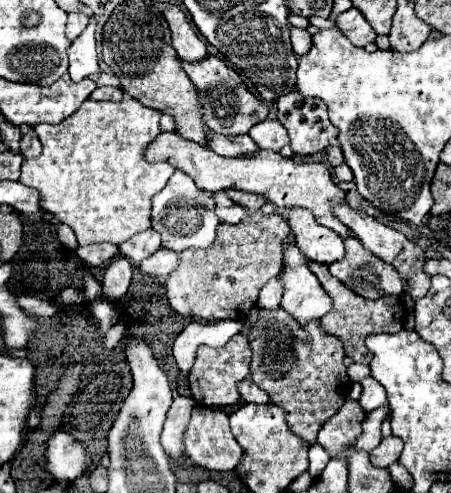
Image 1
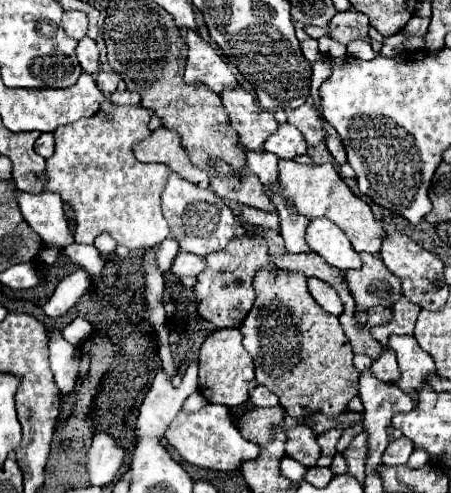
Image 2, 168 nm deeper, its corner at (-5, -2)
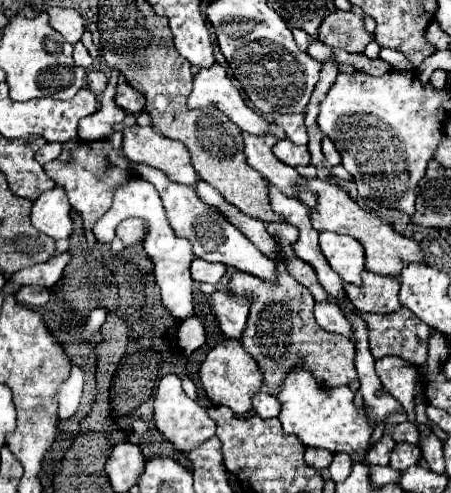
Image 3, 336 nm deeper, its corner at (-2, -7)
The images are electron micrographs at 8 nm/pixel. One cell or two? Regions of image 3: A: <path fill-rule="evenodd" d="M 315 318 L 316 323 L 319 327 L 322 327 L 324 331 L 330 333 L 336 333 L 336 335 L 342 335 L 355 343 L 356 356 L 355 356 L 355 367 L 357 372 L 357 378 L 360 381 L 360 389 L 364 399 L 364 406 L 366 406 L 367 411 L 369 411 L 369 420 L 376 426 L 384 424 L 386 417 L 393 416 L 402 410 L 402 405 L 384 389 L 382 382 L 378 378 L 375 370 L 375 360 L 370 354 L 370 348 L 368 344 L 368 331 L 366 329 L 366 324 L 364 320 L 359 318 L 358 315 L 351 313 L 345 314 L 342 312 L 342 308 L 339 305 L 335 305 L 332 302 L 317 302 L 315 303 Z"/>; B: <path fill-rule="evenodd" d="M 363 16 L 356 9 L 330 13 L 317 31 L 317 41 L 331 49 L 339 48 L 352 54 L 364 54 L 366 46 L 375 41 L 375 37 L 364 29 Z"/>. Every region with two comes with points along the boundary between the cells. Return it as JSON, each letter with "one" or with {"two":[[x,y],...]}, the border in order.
{"A":{"two":[[345,314],[353,327],[352,340]]},"B":"one"}

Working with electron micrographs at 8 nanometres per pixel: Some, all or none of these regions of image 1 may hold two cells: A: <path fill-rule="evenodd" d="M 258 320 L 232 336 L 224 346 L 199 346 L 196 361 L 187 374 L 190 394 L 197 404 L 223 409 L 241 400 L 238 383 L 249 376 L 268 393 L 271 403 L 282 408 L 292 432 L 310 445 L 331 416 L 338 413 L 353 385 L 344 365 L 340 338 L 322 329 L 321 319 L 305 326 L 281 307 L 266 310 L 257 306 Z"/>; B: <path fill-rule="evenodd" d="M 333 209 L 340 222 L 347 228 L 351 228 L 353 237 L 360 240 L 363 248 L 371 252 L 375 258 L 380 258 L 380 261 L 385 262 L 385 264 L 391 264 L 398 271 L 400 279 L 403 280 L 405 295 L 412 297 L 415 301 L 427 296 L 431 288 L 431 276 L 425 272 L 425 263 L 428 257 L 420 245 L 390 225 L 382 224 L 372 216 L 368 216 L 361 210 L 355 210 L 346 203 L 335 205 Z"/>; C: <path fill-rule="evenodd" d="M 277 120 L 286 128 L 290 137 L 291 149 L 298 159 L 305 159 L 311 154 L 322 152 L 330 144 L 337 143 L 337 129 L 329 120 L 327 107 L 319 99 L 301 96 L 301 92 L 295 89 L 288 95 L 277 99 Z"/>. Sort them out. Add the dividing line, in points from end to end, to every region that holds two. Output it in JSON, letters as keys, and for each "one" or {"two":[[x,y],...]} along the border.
{"A":{"two":[[245,331],[248,347],[251,351],[249,362],[250,375]]},"B":"one","C":"one"}

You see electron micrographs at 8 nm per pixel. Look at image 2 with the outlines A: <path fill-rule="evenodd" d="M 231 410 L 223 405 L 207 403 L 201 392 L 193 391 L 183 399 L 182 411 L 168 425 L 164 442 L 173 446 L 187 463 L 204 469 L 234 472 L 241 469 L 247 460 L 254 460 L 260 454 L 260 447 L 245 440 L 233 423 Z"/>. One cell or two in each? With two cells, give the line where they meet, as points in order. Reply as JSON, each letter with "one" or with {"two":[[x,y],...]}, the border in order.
{"A":{"two":[[208,403],[196,411],[182,411]]}}

